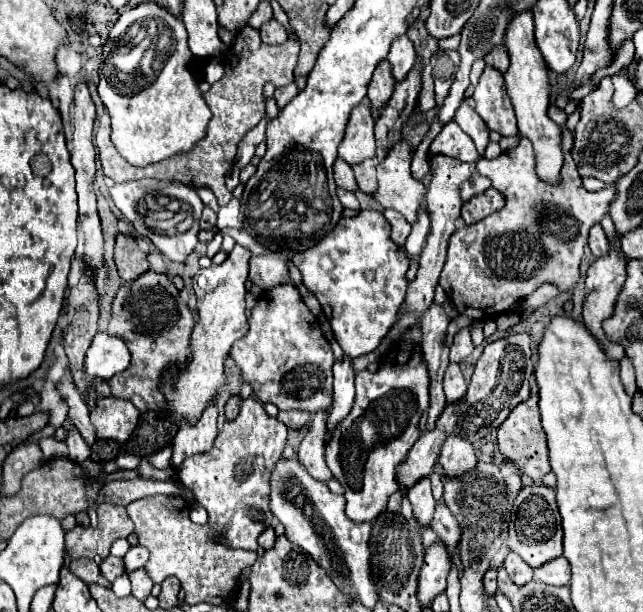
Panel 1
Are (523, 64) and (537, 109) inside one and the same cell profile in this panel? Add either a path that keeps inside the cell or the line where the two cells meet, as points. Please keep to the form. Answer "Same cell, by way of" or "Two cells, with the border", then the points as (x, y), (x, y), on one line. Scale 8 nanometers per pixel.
Same cell, by way of (531, 91)

